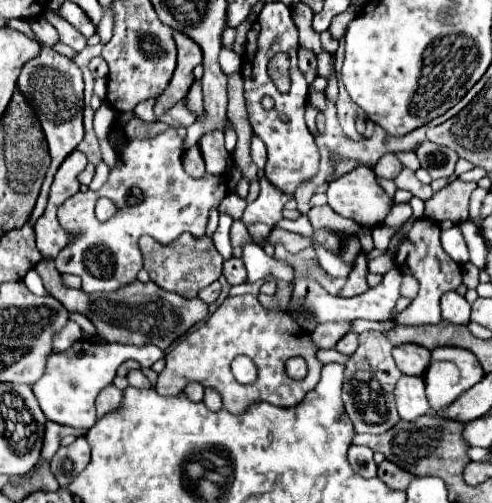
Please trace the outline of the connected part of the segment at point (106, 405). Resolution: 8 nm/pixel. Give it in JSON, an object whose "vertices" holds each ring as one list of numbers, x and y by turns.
{"vertices":[[108,386,106,390,102,390,98,394,98,420,114,410,118,410,122,406,124,400,124,392,118,390,116,386]]}

